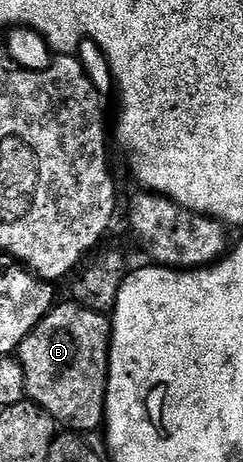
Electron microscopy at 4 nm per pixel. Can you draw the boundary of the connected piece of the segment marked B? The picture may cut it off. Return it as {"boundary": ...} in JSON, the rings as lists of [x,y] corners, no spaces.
{"boundary":[[[74,301],[60,302],[25,337],[17,358],[25,369],[26,398],[48,411],[60,428],[88,433],[104,426],[107,413],[107,360],[111,353],[111,320],[104,312],[80,307]]]}

